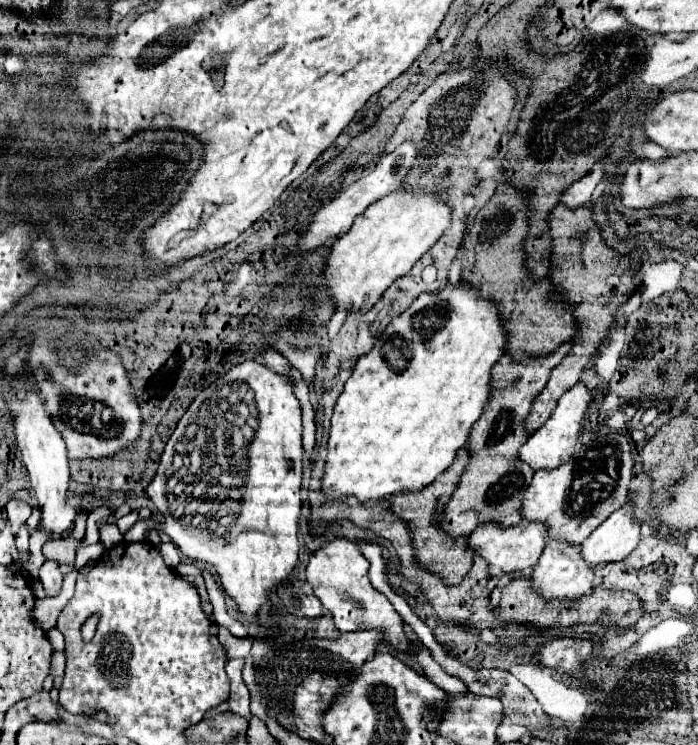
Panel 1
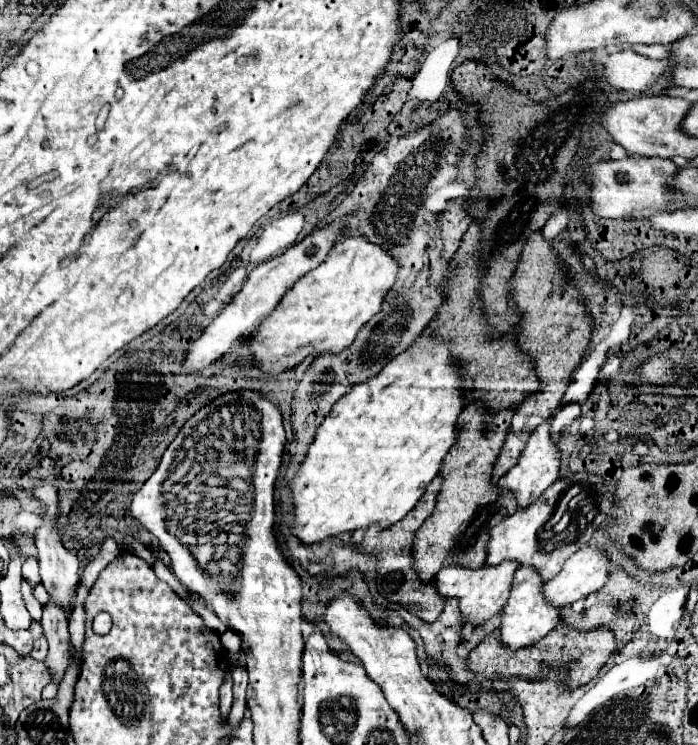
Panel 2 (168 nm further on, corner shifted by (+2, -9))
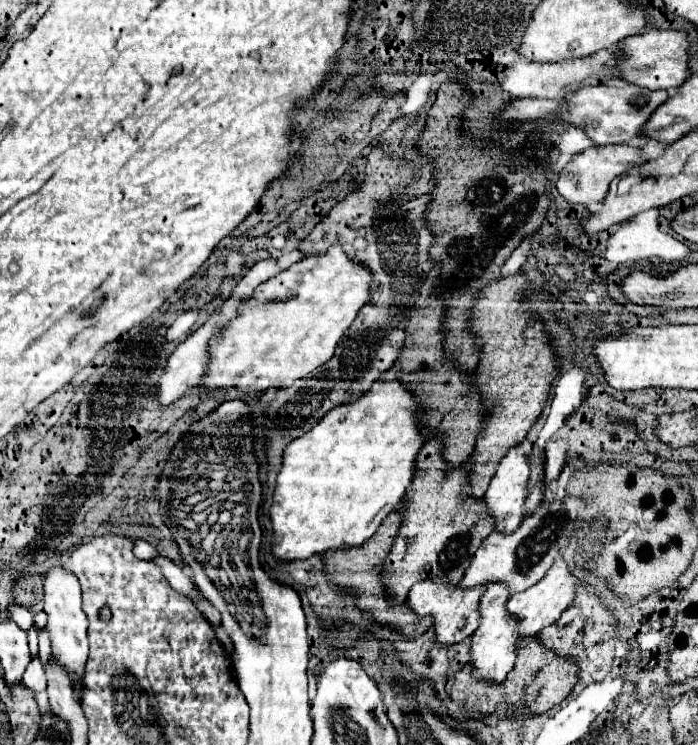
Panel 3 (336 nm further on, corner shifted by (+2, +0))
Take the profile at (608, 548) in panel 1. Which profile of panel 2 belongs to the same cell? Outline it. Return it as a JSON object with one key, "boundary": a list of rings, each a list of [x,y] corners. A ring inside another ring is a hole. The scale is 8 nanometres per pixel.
{"boundary":[[[581,548],[559,570],[559,574],[543,584],[543,596],[553,608],[565,608],[573,602],[597,592],[609,576],[613,564],[605,552],[595,548]]]}

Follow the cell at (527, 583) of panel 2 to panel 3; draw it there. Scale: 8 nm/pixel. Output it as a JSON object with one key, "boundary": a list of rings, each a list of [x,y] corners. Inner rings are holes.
{"boundary":[[[495,581],[487,585],[487,591],[481,599],[481,625],[477,627],[477,633],[473,633],[471,641],[471,665],[475,667],[475,675],[487,681],[501,683],[507,673],[513,669],[517,659],[517,643],[521,639],[519,635],[519,617],[511,615],[507,609],[509,601],[509,587],[503,581]]]}

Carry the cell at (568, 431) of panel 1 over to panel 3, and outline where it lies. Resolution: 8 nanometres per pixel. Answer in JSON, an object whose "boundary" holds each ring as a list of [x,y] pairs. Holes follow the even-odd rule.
{"boundary":[[[515,445],[505,457],[503,461],[499,463],[499,469],[485,493],[485,501],[487,501],[487,509],[489,513],[497,519],[495,523],[495,529],[499,531],[507,531],[511,533],[513,529],[517,529],[517,525],[521,523],[523,519],[523,507],[525,507],[525,501],[527,501],[527,495],[529,495],[529,457],[527,453],[523,451],[523,445]]]}

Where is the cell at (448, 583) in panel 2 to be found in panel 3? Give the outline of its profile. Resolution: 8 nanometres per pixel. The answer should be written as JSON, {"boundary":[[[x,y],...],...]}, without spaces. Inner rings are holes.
{"boundary":[[[429,577],[429,579],[413,585],[413,589],[409,591],[407,603],[421,617],[433,615],[433,627],[435,627],[435,633],[437,633],[437,643],[443,643],[443,645],[445,643],[459,643],[465,637],[473,635],[475,629],[481,623],[479,601],[481,601],[485,589],[487,589],[487,585],[475,585],[471,589],[463,589],[461,585],[439,583],[439,581]]]}

